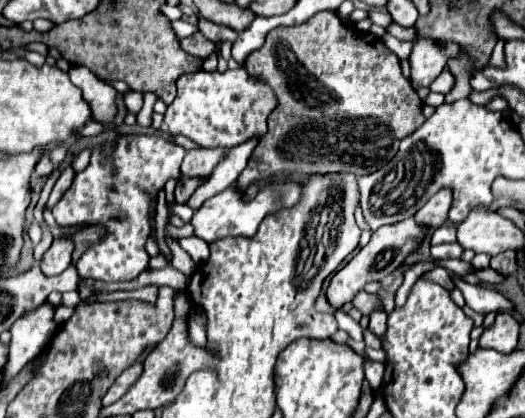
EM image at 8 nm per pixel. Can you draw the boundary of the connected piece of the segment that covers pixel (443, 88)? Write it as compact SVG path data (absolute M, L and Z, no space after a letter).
M444 69L444 71L436 77L436 81L430 85L430 91L436 91L436 93L446 95L446 93L452 89L452 85L454 85L454 75L452 75L448 69Z

